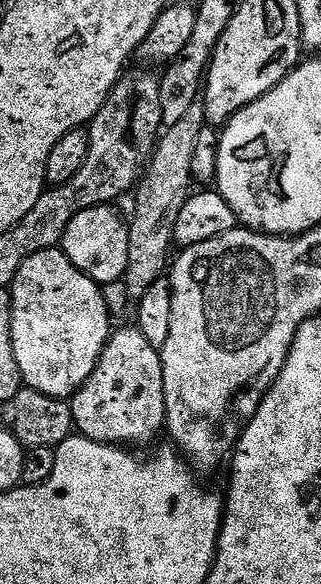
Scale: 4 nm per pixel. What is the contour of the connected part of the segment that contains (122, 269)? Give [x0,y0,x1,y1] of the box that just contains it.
[61,205,129,284]

